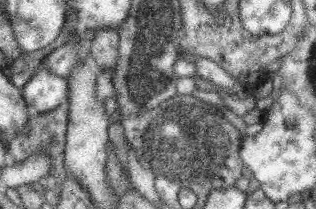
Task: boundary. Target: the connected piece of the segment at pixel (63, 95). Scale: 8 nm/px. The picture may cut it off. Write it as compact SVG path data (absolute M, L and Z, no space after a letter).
M43 66L24 86L31 117L53 111L68 101L69 77L51 73Z

